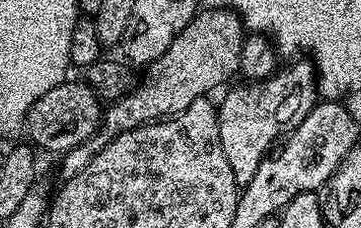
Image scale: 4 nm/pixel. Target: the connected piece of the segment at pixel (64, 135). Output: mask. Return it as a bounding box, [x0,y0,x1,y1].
[24,79,103,155]

